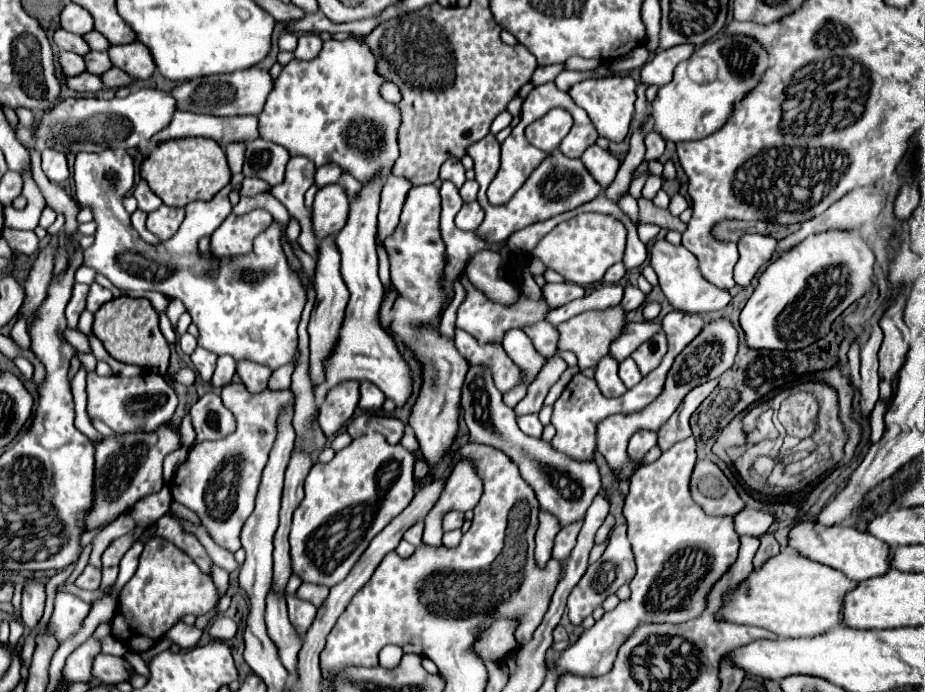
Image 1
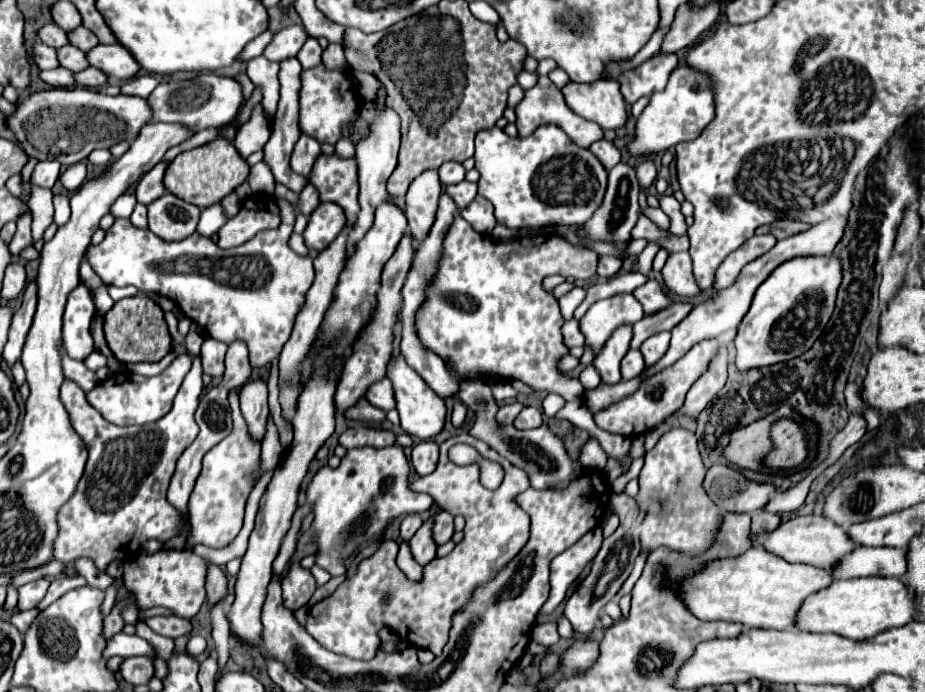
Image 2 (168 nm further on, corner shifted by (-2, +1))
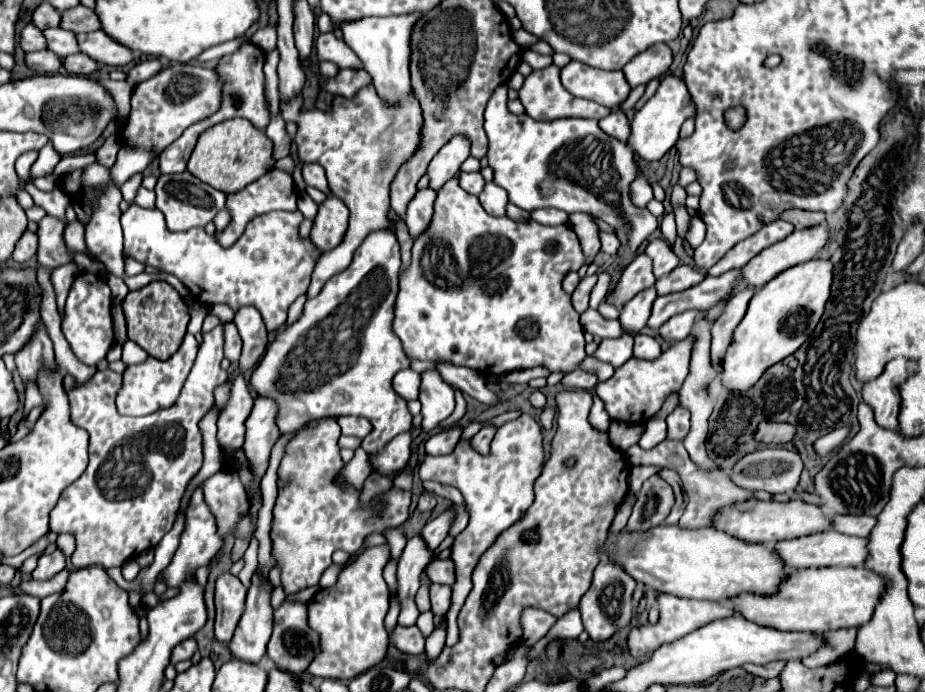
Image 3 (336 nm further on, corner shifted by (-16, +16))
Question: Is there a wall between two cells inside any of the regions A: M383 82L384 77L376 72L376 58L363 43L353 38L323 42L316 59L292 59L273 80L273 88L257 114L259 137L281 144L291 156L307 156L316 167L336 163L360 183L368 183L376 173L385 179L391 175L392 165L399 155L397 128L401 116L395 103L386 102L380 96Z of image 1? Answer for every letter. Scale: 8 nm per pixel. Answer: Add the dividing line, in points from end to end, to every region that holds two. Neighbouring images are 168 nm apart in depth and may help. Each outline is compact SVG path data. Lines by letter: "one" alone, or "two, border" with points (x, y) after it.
A: one

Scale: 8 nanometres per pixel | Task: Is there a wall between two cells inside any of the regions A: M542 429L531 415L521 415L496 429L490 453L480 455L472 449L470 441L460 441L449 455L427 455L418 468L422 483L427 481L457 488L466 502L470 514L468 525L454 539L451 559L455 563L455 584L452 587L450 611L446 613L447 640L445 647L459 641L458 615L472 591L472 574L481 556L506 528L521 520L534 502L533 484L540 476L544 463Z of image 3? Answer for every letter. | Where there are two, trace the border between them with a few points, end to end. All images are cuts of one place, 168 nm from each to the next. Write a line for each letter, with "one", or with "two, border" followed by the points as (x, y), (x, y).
A: one

